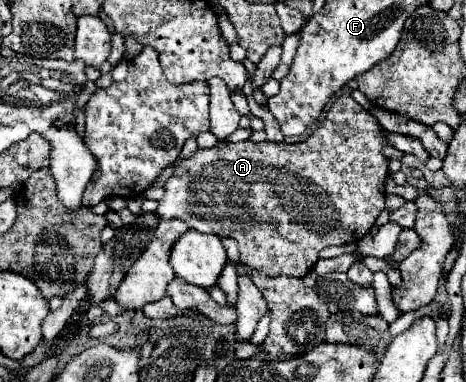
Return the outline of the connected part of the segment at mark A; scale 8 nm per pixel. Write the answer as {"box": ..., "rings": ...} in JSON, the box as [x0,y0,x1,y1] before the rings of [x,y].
{"box":[156,95,390,277],"rings":[[[342,95],[336,97],[336,101],[332,103],[332,109],[326,111],[320,127],[302,143],[272,143],[272,141],[262,141],[262,143],[252,143],[252,141],[240,141],[240,143],[226,143],[220,141],[216,143],[212,149],[204,149],[204,151],[196,151],[190,159],[182,161],[176,169],[176,173],[164,183],[164,197],[160,199],[160,205],[156,209],[156,213],[162,219],[172,219],[178,217],[182,221],[186,221],[190,225],[190,229],[202,231],[202,233],[214,233],[218,237],[232,237],[236,239],[238,247],[240,247],[240,261],[252,265],[256,271],[266,273],[268,277],[278,277],[278,275],[290,275],[290,277],[304,277],[312,271],[312,267],[318,261],[318,255],[322,249],[330,247],[330,245],[342,245],[342,243],[358,243],[358,239],[362,239],[364,235],[368,235],[368,231],[374,227],[376,217],[382,213],[384,209],[384,183],[388,177],[388,161],[390,157],[386,157],[382,151],[388,145],[386,139],[386,129],[374,119],[374,115],[370,111],[366,111],[362,105],[358,105],[350,95]]]}

